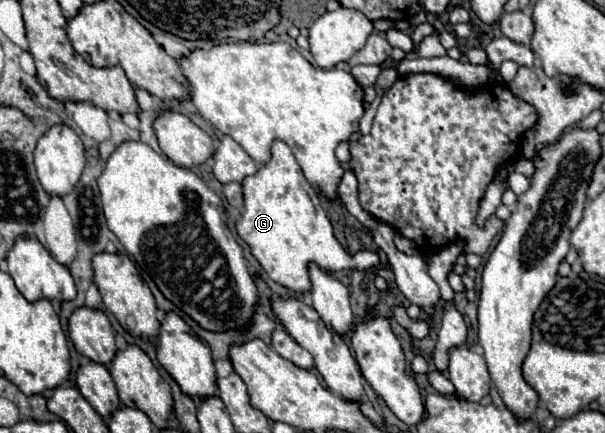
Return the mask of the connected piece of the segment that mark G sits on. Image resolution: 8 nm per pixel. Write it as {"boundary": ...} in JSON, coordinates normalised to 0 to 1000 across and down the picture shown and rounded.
{"boundary":[[[453,323],[450,360],[426,388],[423,402],[400,416],[403,490],[397,517],[390,517],[393,545],[413,568],[417,591],[430,605],[436,628],[460,656],[486,670],[512,670],[509,610],[522,605],[539,628],[559,624],[608,624],[628,610],[621,582],[595,577],[575,587],[549,540],[549,517],[516,434],[502,411],[483,346],[466,323]]]}

